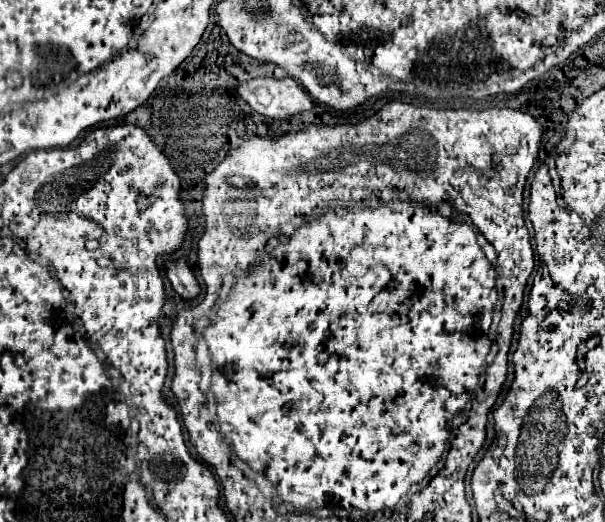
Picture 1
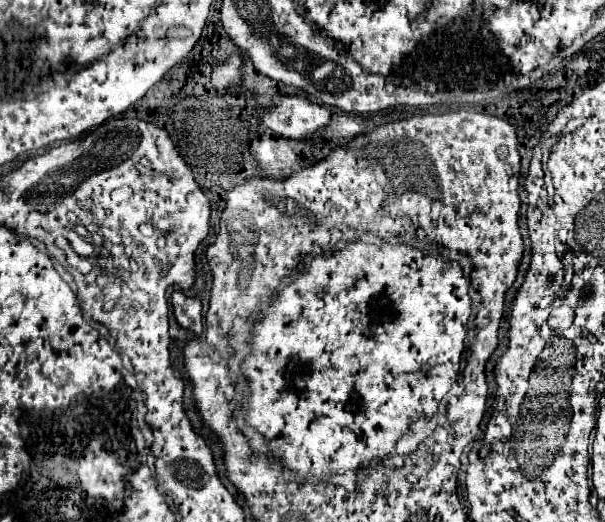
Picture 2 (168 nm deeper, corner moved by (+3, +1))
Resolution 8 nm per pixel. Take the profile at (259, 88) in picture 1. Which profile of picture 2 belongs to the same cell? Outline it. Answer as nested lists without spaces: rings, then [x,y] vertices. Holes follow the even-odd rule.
[[[283,96],[275,98],[275,106],[263,112],[263,122],[273,132],[291,138],[291,140],[309,140],[319,130],[325,130],[331,112],[323,106],[311,104],[307,98],[299,96]]]

